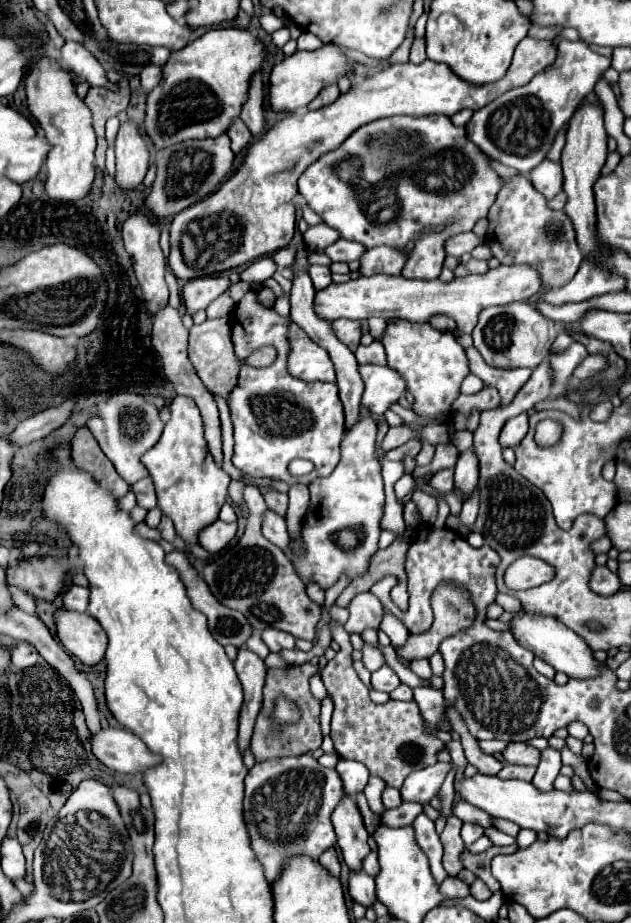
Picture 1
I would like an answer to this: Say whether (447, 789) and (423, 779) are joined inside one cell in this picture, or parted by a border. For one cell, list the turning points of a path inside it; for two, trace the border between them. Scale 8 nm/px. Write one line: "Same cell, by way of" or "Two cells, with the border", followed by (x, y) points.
Two cells, with the border (439, 794), (440, 788), (446, 776), (452, 770), (453, 765)

